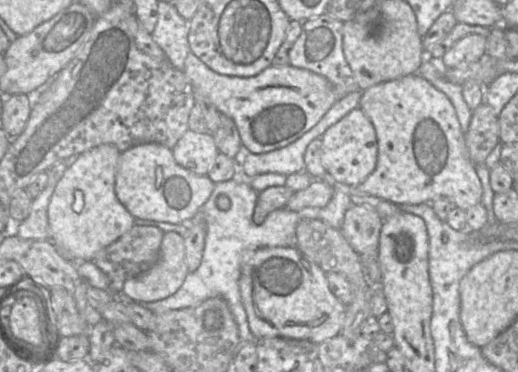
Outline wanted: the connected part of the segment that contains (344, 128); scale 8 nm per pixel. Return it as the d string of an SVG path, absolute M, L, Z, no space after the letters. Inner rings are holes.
M356 107L325 130L321 136L321 160L326 174L337 186L352 189L362 183L377 164L377 137L373 124Z

